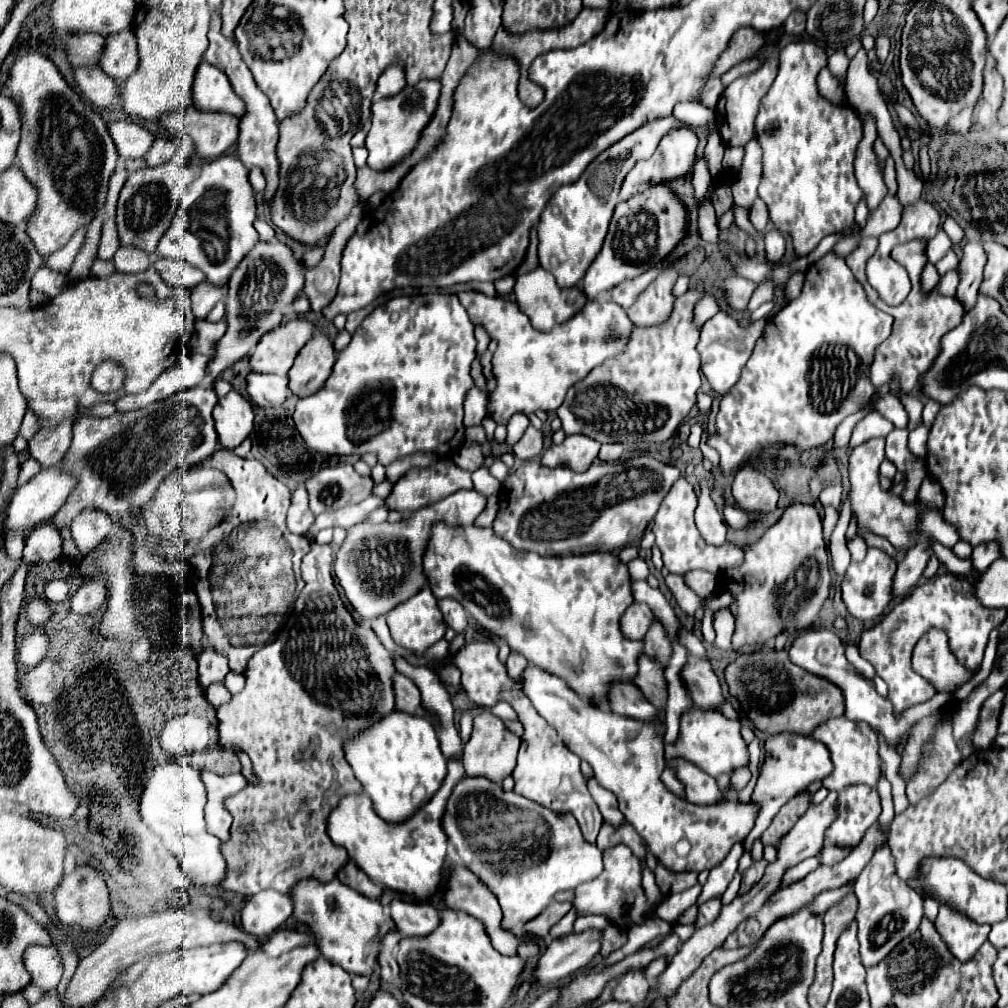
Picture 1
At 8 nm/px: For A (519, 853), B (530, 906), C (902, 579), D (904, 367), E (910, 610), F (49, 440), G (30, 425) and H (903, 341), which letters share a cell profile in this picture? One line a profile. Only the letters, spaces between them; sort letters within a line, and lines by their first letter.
A B
C
D H
E
F
G

